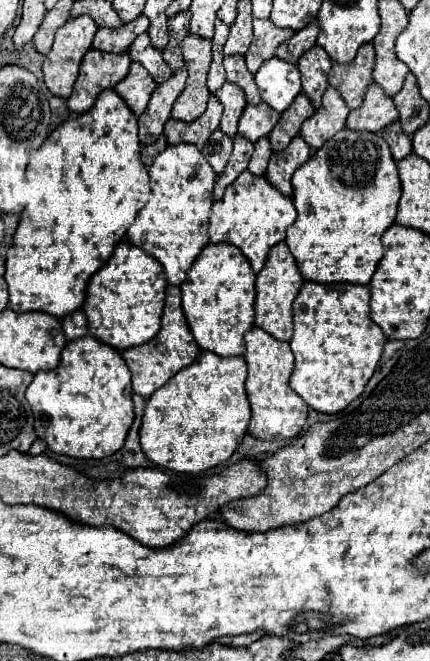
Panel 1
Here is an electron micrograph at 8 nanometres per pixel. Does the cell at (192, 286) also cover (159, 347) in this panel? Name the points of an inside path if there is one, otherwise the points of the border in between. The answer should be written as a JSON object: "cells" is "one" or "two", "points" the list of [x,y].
{"cells":"two","points":[[180,286],[182,291],[182,310],[188,323],[188,330],[191,330],[195,341],[199,344],[200,350]]}

